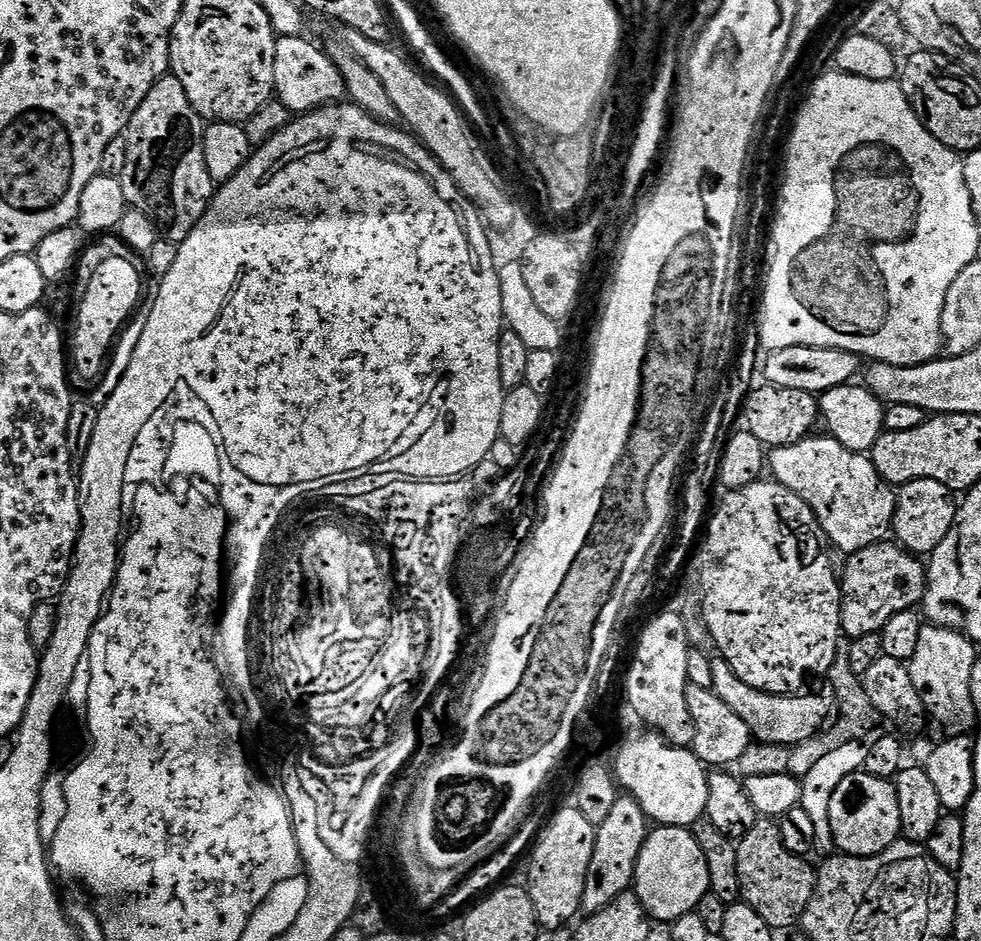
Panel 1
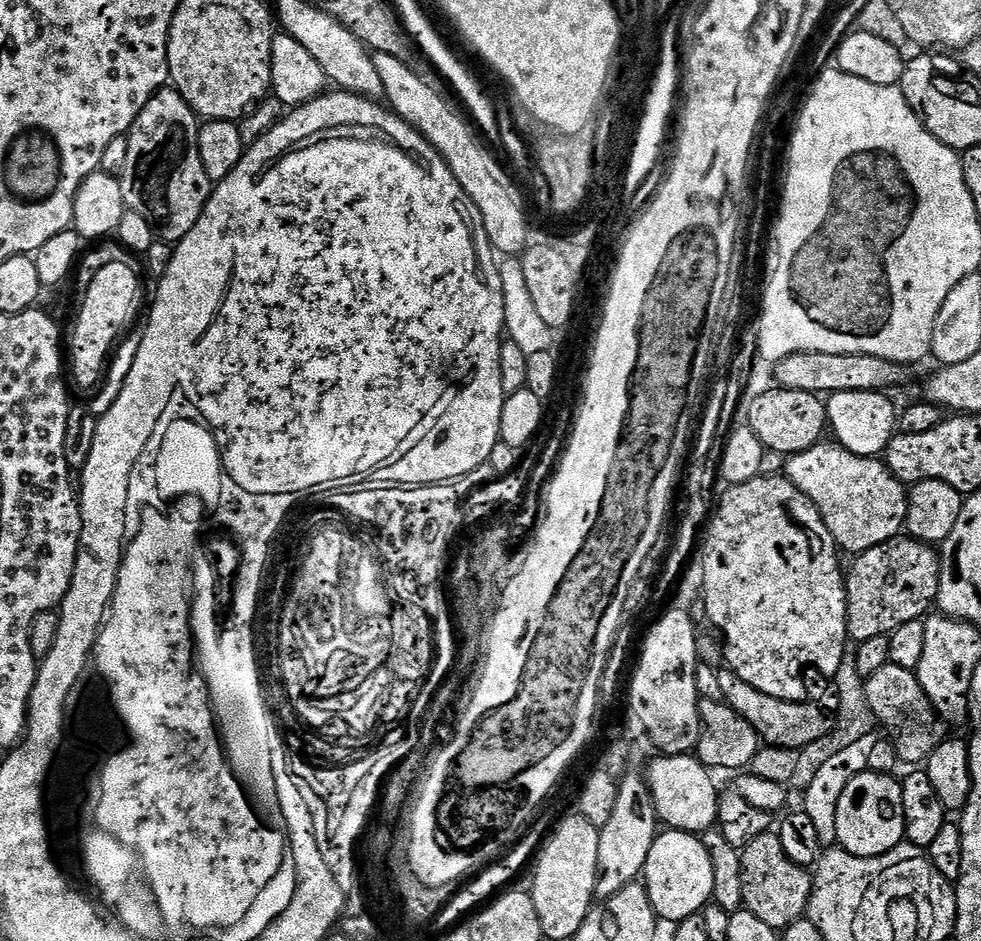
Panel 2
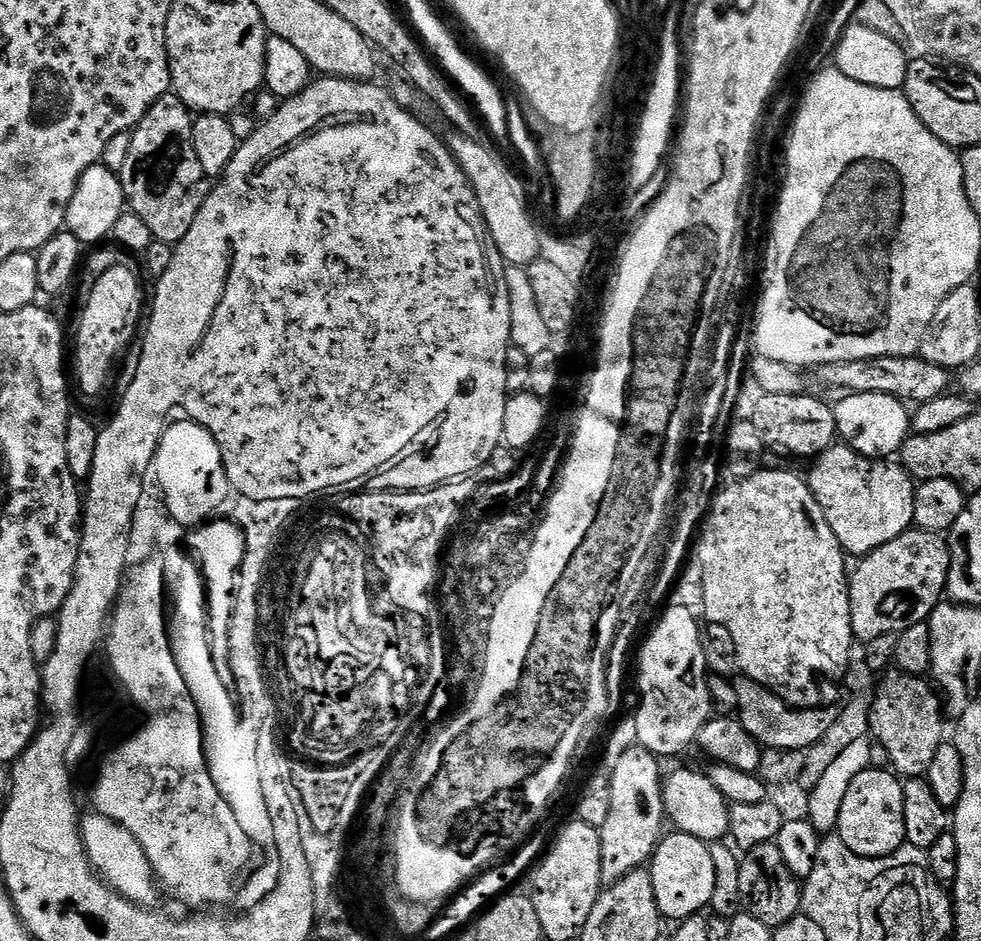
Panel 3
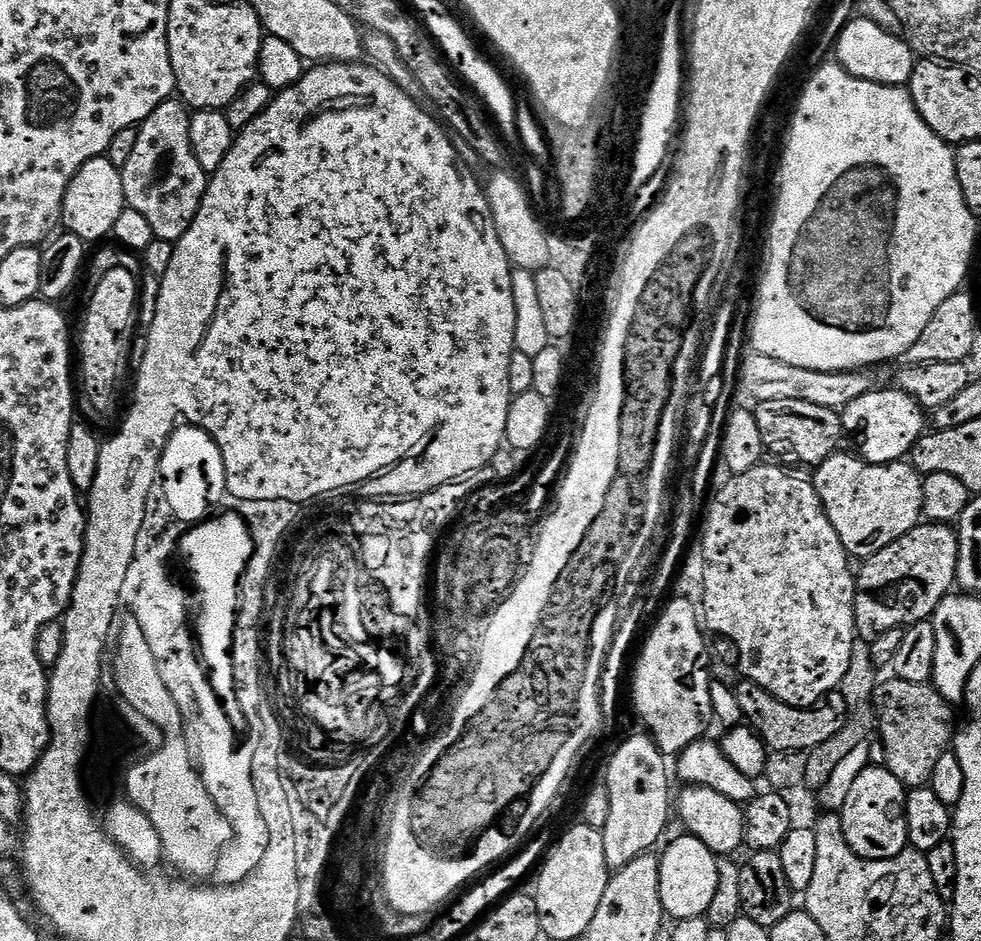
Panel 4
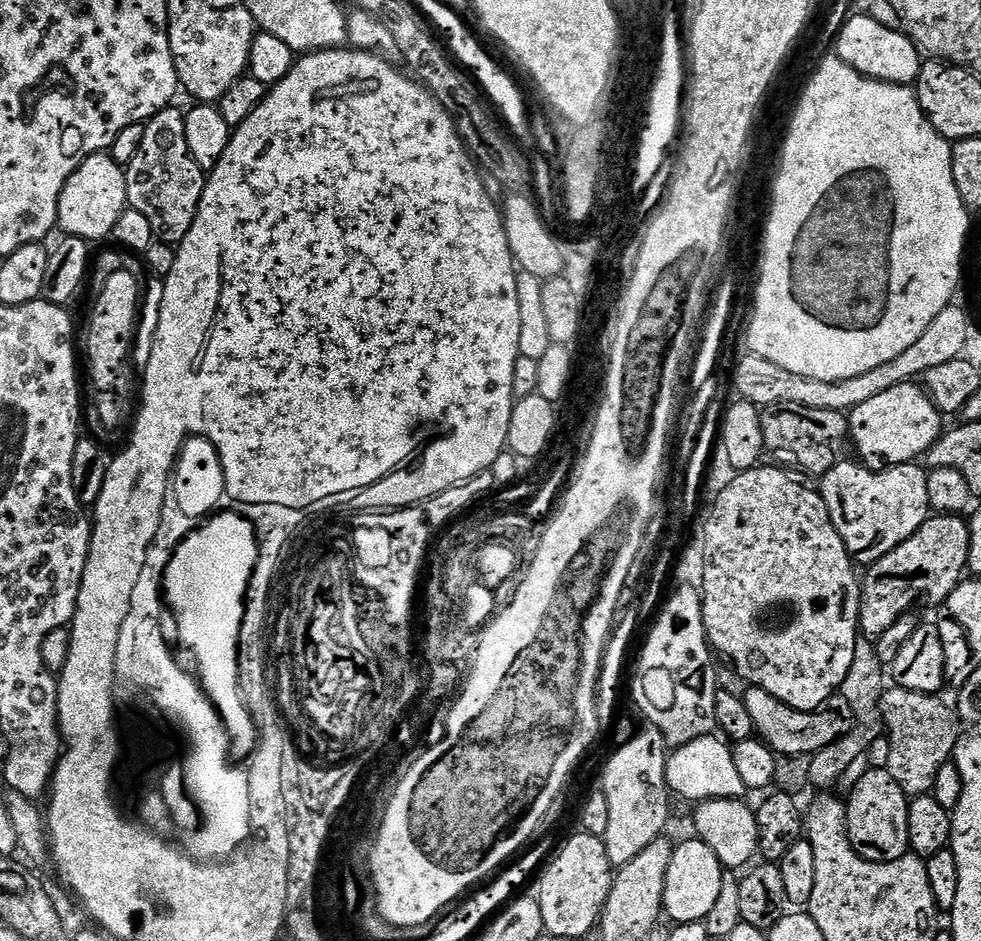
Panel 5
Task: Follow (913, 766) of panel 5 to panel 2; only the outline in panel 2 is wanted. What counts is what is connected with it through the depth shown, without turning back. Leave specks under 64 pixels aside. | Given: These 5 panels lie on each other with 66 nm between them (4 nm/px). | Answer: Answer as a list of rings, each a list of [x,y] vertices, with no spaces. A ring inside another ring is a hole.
[[[890,662],[873,676],[867,677],[864,684],[869,706],[882,728],[884,726],[887,739],[892,741],[899,763],[904,766],[923,765],[938,743],[938,717],[926,690],[922,690],[915,671]]]

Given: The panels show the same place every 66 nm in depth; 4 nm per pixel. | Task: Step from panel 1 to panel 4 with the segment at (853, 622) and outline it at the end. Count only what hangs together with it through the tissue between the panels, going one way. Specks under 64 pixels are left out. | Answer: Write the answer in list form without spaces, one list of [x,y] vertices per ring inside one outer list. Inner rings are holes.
[[[922,522],[914,530],[908,531],[892,542],[890,546],[880,550],[878,554],[867,557],[857,573],[855,596],[855,624],[859,639],[871,644],[887,630],[911,627],[931,619],[937,606],[955,587],[959,556],[959,538],[957,531],[947,524]]]

